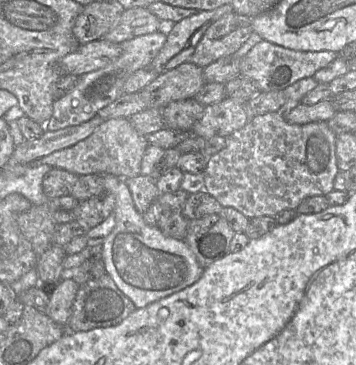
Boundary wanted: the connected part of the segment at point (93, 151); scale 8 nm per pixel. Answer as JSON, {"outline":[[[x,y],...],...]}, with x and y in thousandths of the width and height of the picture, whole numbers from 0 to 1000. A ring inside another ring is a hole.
{"outline":[[[357,323],[295,329],[267,359],[211,397],[87,444],[87,455],[135,452],[230,479],[317,479],[340,490],[396,479],[396,444],[419,400],[413,375],[388,364]]]}

